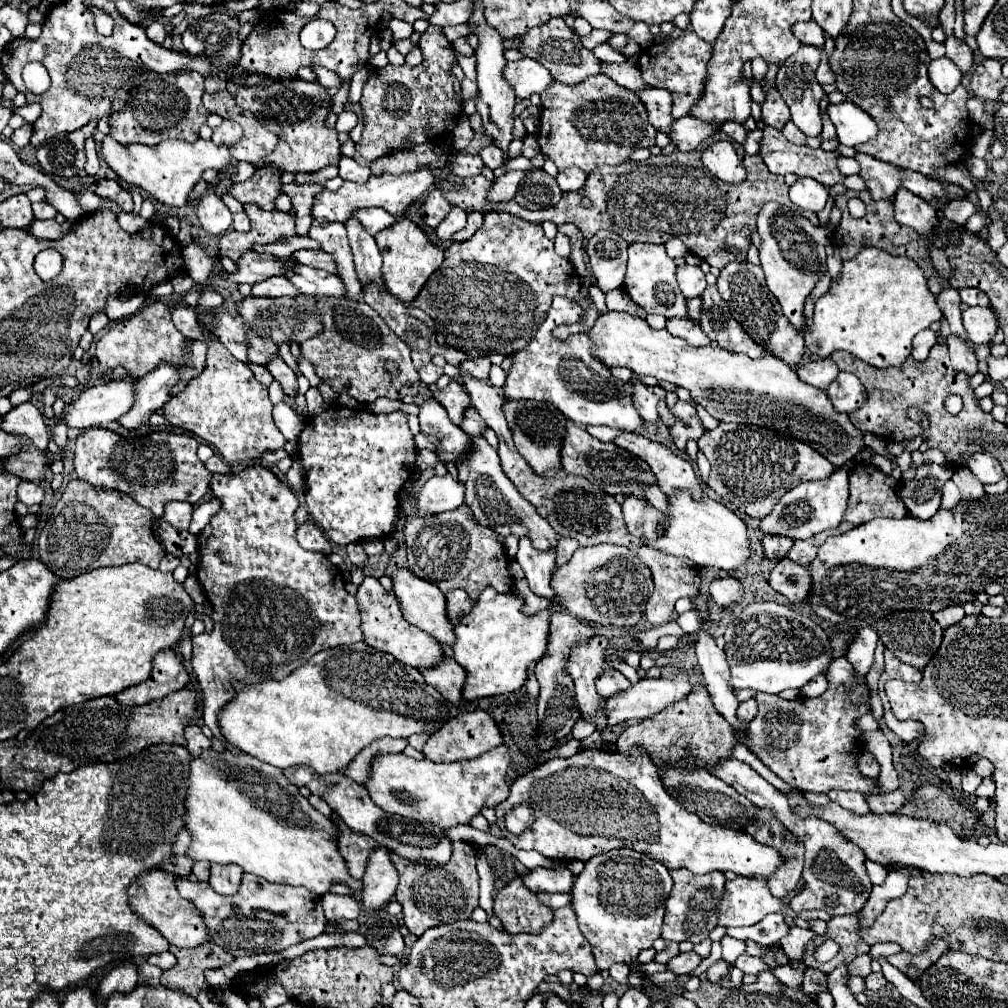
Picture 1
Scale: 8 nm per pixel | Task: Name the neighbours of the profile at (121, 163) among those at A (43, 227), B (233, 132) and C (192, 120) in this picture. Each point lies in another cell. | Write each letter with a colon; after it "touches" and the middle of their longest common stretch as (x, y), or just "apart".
A: apart
B: touches (219, 145)
C: touches (154, 143)

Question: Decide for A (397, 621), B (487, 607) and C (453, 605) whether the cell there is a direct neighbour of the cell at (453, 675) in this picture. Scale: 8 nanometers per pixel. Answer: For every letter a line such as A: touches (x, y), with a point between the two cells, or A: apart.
A: touches (431, 666)
B: touches (465, 678)
C: apart

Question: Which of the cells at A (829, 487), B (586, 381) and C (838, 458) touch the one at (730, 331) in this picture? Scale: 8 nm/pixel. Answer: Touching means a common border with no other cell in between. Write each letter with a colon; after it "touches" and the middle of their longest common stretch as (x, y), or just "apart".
A: apart
B: apart
C: touches (738, 352)

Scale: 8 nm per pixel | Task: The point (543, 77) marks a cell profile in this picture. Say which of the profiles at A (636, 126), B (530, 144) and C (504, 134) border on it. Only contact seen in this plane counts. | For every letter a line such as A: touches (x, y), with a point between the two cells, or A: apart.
A: touches (548, 87)
B: apart
C: touches (507, 80)

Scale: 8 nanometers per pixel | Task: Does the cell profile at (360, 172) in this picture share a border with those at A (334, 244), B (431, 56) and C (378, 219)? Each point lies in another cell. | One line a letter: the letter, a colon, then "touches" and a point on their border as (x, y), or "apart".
A: apart
B: touches (358, 162)
C: apart

